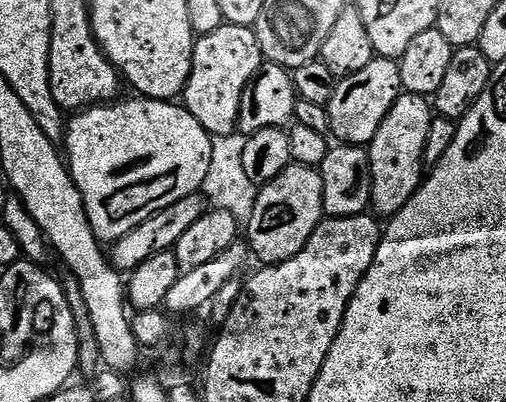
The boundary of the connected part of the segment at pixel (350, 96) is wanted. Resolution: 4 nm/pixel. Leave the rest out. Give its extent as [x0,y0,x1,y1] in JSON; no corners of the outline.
[328,57,402,145]

